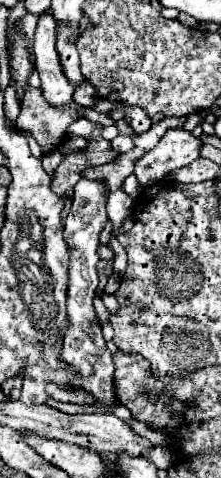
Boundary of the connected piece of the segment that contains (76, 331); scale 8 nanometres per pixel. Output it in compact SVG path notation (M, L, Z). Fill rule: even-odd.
M79 180L75 186L71 210L65 220L65 240L71 252L69 294L67 294L67 314L69 314L71 326L65 330L65 336L63 336L61 360L79 372L79 378L73 382L73 386L93 392L101 400L101 404L111 406L115 404L115 386L113 386L115 364L103 340L101 324L97 322L95 308L93 308L93 296L99 284L99 276L97 276L99 236L109 220L107 210L105 210L107 206L105 190L107 190L107 182L103 180Z

